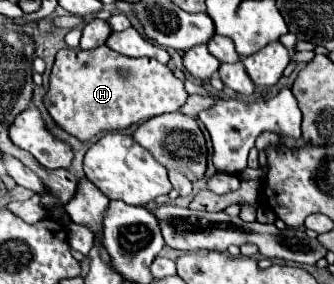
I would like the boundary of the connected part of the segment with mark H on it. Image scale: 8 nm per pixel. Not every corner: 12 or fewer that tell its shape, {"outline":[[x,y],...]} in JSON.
{"outline":[[61,49],[43,97],[83,143],[179,111],[167,65]]}

